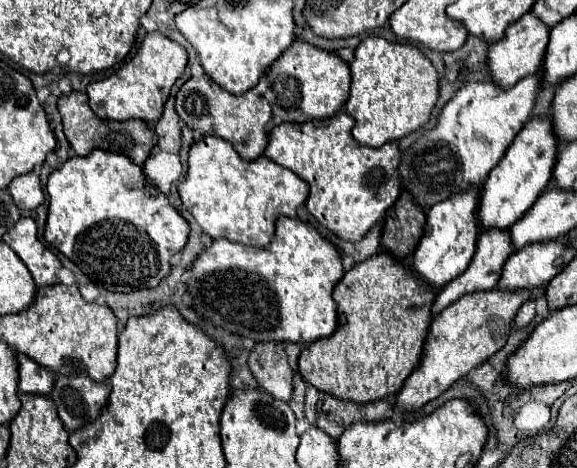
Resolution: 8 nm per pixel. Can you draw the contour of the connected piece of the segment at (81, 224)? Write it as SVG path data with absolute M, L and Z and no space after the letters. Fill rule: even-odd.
M96 148L88 156L72 156L48 176L46 190L50 204L44 240L72 260L94 284L100 284L110 292L134 292L140 288L158 286L170 272L172 254L180 252L188 240L188 222L160 190L146 182L142 168L132 164L122 154Z

